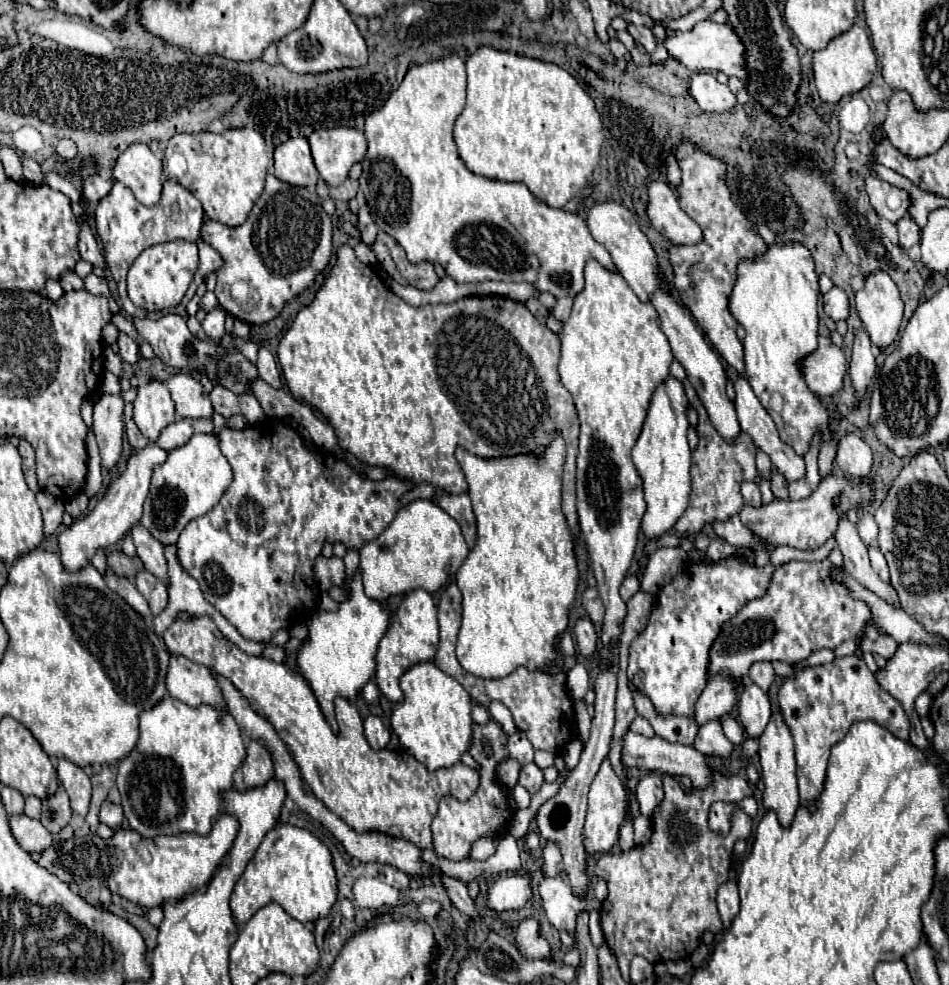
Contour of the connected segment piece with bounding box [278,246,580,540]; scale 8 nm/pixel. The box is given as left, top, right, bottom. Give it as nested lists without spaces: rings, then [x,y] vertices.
[[[342,246],[338,250],[336,266],[324,280],[324,286],[316,292],[312,304],[298,312],[292,328],[282,336],[278,344],[278,360],[286,386],[294,398],[318,408],[332,424],[340,446],[360,462],[386,468],[396,478],[412,480],[414,484],[424,482],[448,494],[466,492],[466,478],[454,456],[456,446],[464,446],[470,454],[486,460],[514,454],[532,454],[540,458],[550,442],[556,436],[562,436],[566,442],[566,462],[562,472],[564,516],[572,538],[578,540],[580,526],[576,514],[574,474],[580,424],[572,396],[560,384],[556,370],[560,360],[560,336],[524,304],[506,296],[496,296],[494,308],[492,296],[466,296],[452,304],[414,308],[388,290],[374,268],[364,266],[350,246]]]

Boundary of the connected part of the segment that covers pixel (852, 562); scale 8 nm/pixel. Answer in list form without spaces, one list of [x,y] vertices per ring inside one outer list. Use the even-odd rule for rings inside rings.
[[[842,516],[834,536],[838,540],[838,548],[842,550],[844,568],[848,570],[848,574],[854,574],[854,578],[858,578],[858,582],[862,582],[862,586],[866,586],[866,590],[874,592],[878,598],[882,598],[890,606],[900,608],[896,590],[888,582],[882,582],[878,578],[878,574],[874,574],[870,560],[868,560],[868,550],[856,532],[856,526],[850,524],[846,520],[846,516]]]

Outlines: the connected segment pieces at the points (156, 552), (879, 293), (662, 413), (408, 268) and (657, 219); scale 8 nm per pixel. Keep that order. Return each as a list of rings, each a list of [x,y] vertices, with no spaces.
[[[136,524],[132,528],[132,538],[134,538],[140,560],[144,562],[144,568],[150,570],[154,576],[158,576],[162,582],[168,582],[164,546],[142,524]]]
[[[876,272],[866,278],[864,290],[856,294],[856,308],[874,346],[886,348],[896,340],[904,302],[900,300],[898,286],[886,272]]]
[[[668,376],[654,392],[652,402],[650,402],[650,410],[642,428],[642,434],[632,450],[632,460],[634,466],[638,468],[638,474],[642,476],[644,482],[644,498],[646,498],[646,514],[642,518],[642,530],[646,536],[650,538],[658,538],[662,534],[666,534],[668,530],[674,528],[676,520],[684,514],[686,506],[688,506],[688,494],[690,494],[690,448],[686,442],[686,434],[688,434],[688,398],[684,394],[684,388],[680,384],[680,380],[676,380],[674,376]]]
[[[384,232],[378,234],[372,250],[374,250],[378,262],[382,264],[382,268],[388,272],[388,276],[398,280],[400,284],[408,284],[408,286],[414,286],[414,288],[426,292],[426,290],[432,290],[440,282],[440,276],[436,274],[436,270],[430,262],[410,264],[406,260],[402,248],[396,244],[396,240]]]
[[[648,182],[646,214],[652,226],[674,244],[696,244],[702,240],[700,226],[680,208],[674,190],[664,182]]]

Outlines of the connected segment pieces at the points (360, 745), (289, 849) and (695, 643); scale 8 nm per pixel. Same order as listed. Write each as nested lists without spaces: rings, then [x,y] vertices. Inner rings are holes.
[[[210,616],[178,620],[164,632],[164,642],[170,652],[190,658],[192,662],[212,668],[216,674],[230,678],[238,692],[262,714],[286,744],[294,762],[302,772],[302,780],[312,794],[326,804],[356,832],[386,832],[404,838],[420,848],[430,848],[430,822],[438,812],[442,796],[450,794],[458,800],[468,800],[478,788],[478,772],[458,762],[452,768],[430,772],[410,754],[390,750],[372,750],[362,732],[362,718],[346,698],[334,700],[338,732],[332,732],[326,722],[310,684],[300,672],[290,670],[266,656],[248,656],[234,646],[214,624]],[[310,734],[316,734],[310,744]]]
[[[278,824],[264,836],[254,856],[248,860],[242,876],[238,878],[230,898],[232,916],[236,924],[242,926],[262,906],[278,902],[286,910],[286,914],[290,914],[294,920],[310,922],[328,916],[338,894],[334,888],[336,888],[336,874],[330,850],[308,830],[290,824]]]
[[[728,556],[724,560],[716,562],[692,562],[688,564],[680,574],[674,576],[670,584],[666,584],[658,596],[656,606],[650,614],[650,620],[646,628],[630,642],[628,648],[628,678],[638,686],[640,692],[644,692],[656,710],[660,714],[678,714],[678,716],[694,716],[694,706],[698,702],[698,694],[708,684],[706,678],[706,666],[710,666],[710,646],[714,644],[714,638],[718,638],[718,630],[722,628],[722,622],[728,622],[738,610],[754,600],[762,598],[770,586],[770,578],[774,574],[776,566],[756,566],[756,564],[742,564],[736,556]]]

